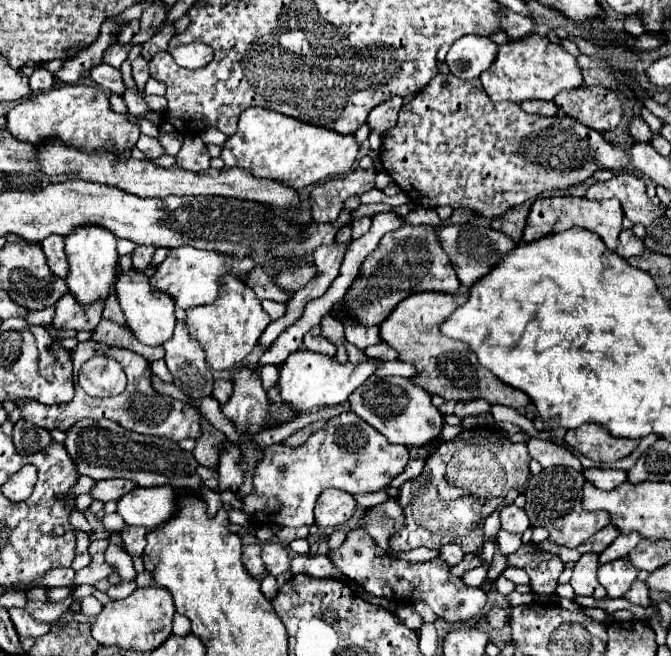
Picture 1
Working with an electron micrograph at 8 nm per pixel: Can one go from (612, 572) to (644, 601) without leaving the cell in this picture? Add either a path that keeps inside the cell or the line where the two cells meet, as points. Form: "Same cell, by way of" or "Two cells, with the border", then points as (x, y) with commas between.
Two cells, with the border (624, 597), (627, 594), (627, 591), (631, 589), (631, 585), (637, 580)

